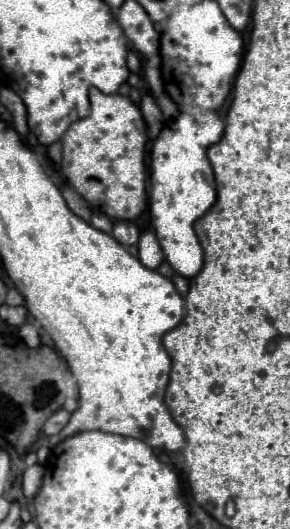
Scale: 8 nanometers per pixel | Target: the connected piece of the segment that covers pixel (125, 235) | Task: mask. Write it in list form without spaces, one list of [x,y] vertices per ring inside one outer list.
[[[117,221],[113,225],[111,235],[125,247],[135,245],[139,241],[139,229],[137,229],[137,225],[133,221]]]

